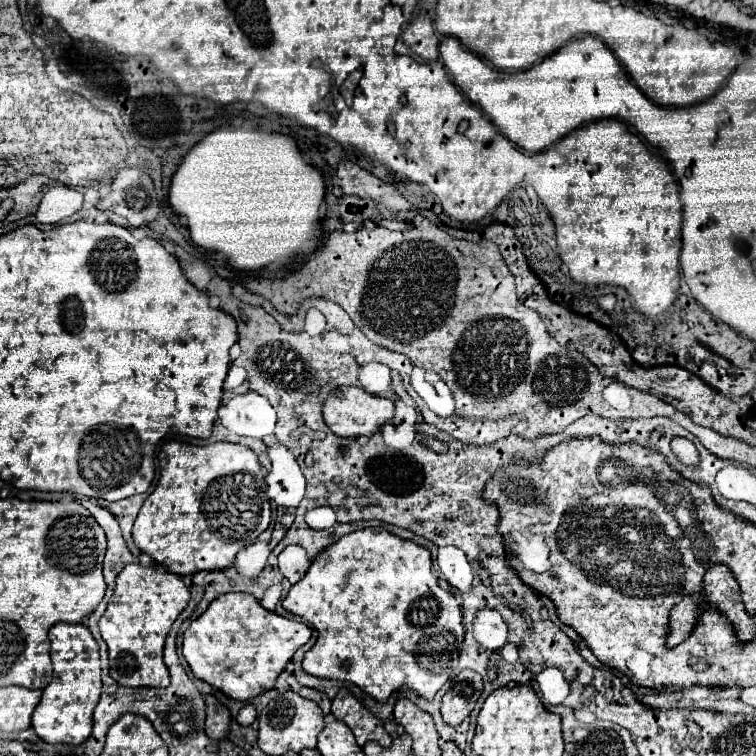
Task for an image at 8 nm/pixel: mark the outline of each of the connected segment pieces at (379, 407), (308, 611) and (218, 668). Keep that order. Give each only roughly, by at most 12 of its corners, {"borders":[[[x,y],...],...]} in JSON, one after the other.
{"borders":[[[356,386],[330,392],[322,418],[336,436],[368,438],[394,402]],[[384,528],[322,550],[282,602],[304,672],[432,700],[462,608]],[[222,594],[184,632],[192,674],[248,702],[312,630]]]}

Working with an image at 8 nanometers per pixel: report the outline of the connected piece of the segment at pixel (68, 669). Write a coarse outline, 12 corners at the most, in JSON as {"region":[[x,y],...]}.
{"region":[[50,628],[52,682],[32,716],[48,744],[82,744],[100,700],[98,644]]}

